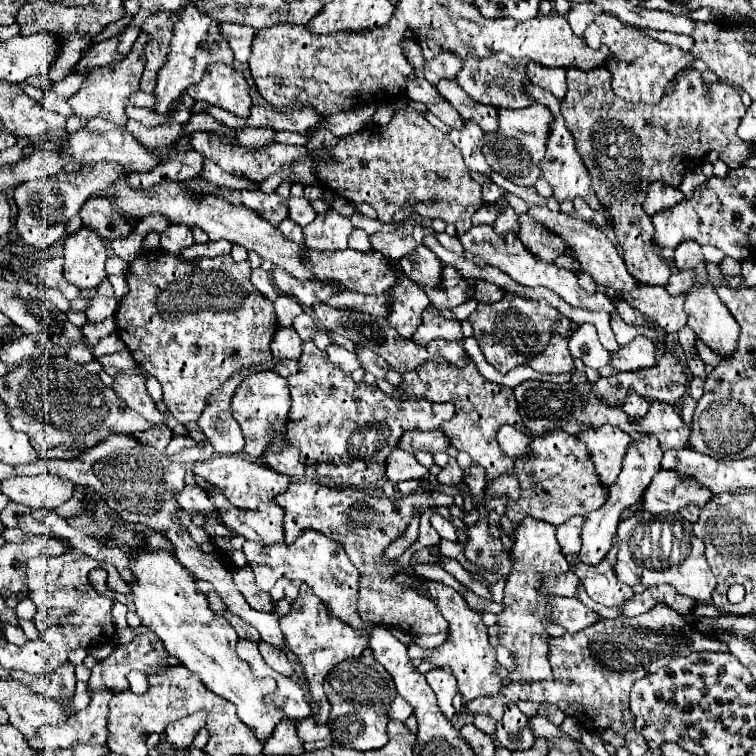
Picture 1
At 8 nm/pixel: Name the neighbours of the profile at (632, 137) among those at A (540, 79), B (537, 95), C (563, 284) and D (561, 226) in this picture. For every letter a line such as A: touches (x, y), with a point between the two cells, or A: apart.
A: touches (567, 85)
B: touches (574, 146)
C: apart
D: touches (623, 258)

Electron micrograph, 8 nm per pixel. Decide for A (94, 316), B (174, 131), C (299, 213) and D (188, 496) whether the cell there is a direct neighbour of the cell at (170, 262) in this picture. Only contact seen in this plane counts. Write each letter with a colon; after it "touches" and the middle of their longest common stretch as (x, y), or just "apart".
A: touches (117, 308)
B: apart
C: apart
D: apart

